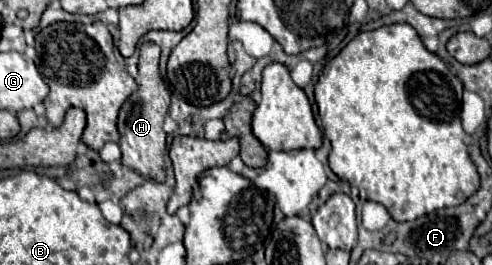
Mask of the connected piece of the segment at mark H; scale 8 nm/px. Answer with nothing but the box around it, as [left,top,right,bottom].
[118,42,171,183]

